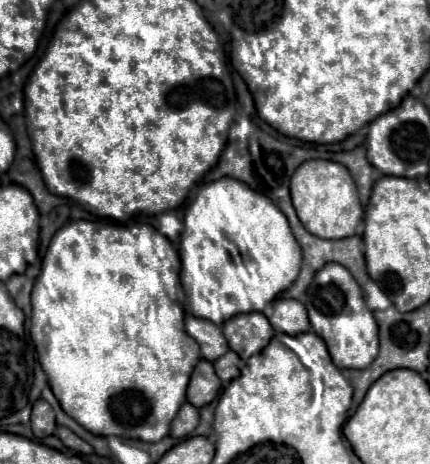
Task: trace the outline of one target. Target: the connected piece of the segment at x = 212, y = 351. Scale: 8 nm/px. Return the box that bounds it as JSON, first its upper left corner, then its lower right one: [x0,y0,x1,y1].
[186,315,228,361]

